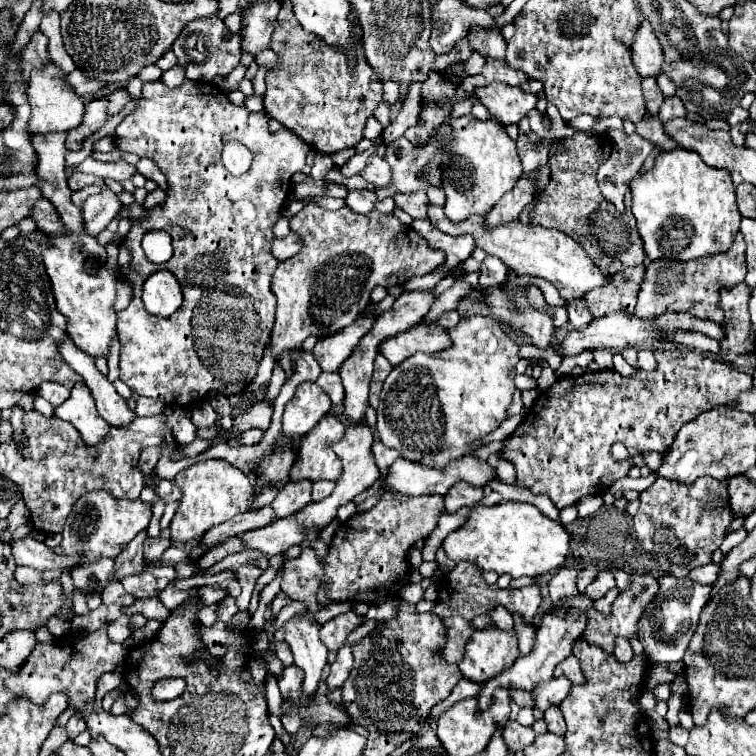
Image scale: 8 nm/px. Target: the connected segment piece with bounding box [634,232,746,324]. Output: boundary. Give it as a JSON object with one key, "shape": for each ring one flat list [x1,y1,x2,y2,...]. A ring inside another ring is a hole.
{"shape":[[742,234,734,236,732,246,726,252,704,256,696,260,654,260,646,266,644,280,638,292,638,304,634,314,638,318,654,318,664,312,688,312,700,320,712,320,724,324,724,312,718,306,720,290,732,290,746,276,746,244]]}

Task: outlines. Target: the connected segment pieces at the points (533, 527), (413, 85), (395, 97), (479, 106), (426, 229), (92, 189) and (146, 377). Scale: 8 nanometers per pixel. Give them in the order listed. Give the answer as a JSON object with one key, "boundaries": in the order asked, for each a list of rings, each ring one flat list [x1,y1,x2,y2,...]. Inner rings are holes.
{"boundaries":[[[500,502,496,506,478,504,472,508,468,520,444,540,442,548,444,548,446,556,454,562,466,560,484,570,494,570,496,574,510,574,512,578,520,578,520,576,534,578,534,576,542,576,550,570,556,570,564,564,566,552,570,548,570,534,564,530,564,526,560,522,550,520,532,504,522,504,522,502]],[[410,82,406,96,400,102,400,110,390,120,390,126,384,128,384,144,400,138,412,124,416,124,422,108,422,88,420,82]],[[384,82,384,100,390,104,390,106,396,106,400,102,400,86,398,82]],[[471,94,468,97,472,101,472,115,479,120,488,120,492,119,491,114,488,112,488,109,480,102,480,99,475,95]],[[414,220,412,228,416,232,420,232,420,236,424,236,428,240,428,244,432,244,432,248,440,248,446,252,448,268,454,268,456,264,464,262,474,250,474,240,468,234,448,236,448,234,440,232,438,228,432,228,432,224,428,220]],[[86,186,86,188,82,188,82,190,76,190,76,192,72,192,72,204,74,204,74,206,80,206,88,196,98,194,98,192,100,192,98,186]],[[160,80,146,82,142,86,138,106,118,124,114,142,124,152,152,158,168,182,166,200,134,220,128,236,120,242,118,268,134,290,130,306,122,310,116,320,116,332,122,344,120,380,132,392,160,400,166,406,194,406,208,394,232,396,244,392,256,376,274,324,276,296,270,290,270,282,278,260,270,254,274,240,272,226,280,218,282,204,286,204,292,174,300,172,306,164,306,156,310,152,308,144,304,144,304,140,294,132,288,132,288,128,270,132,266,112,254,114,232,104,218,86,188,84,188,80,178,88,168,88],[230,140,244,144,254,156,250,170,242,176,232,176,222,164,222,148],[146,230,164,230,170,234,174,256,168,262,152,264,146,260,140,246],[158,270,172,272,182,286,184,302,168,318,148,314,144,306,138,306,142,284]]]}

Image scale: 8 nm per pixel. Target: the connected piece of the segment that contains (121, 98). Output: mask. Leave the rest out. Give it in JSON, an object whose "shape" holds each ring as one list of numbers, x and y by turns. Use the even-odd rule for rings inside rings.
{"shape":[[114,90,114,92,108,96,108,116,118,114,128,100,130,100,130,98,128,98,126,90]]}

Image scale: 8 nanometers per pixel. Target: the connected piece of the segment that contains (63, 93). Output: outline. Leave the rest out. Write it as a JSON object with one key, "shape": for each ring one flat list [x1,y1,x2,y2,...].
{"shape":[[50,60,50,64,44,64,42,68,34,68,30,72,28,80,28,102,32,106,32,118,30,118,30,132,68,132,76,128,84,118,84,102,80,96,70,88,66,82,66,74]]}

